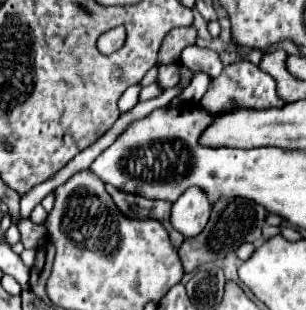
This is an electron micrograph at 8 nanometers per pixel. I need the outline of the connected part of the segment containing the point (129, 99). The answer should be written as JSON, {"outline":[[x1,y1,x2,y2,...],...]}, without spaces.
{"outline":[[133,85,133,87,129,87,129,89,125,91,125,95,121,95,121,99,117,101,119,109,121,109,121,111,129,111,129,109,131,109,131,107,137,103,139,91,141,91,141,87,139,87,139,85]]}

